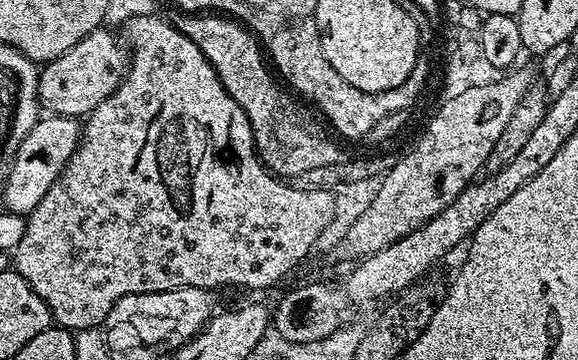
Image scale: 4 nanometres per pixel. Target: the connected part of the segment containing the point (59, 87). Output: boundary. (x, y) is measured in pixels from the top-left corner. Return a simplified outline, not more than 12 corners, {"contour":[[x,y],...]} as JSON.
{"contour":[[91,32],[39,69],[45,113],[87,117],[124,79],[126,48]]}

